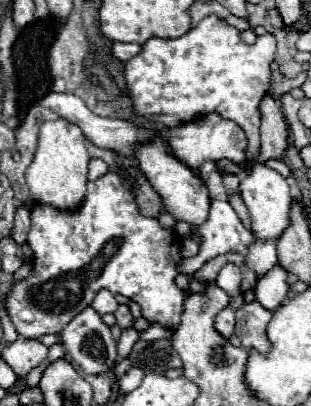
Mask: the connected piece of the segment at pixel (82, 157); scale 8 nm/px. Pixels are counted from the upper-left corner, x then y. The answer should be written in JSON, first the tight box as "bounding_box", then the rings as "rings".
{"bounding_box":[25,118,89,212],"rings":[[[63,118],[53,122],[43,122],[35,158],[25,170],[25,180],[31,190],[31,200],[65,212],[77,210],[85,200],[87,164],[89,164],[89,154],[85,148],[85,136],[81,128],[75,128],[75,124],[67,124],[67,120]]]}

